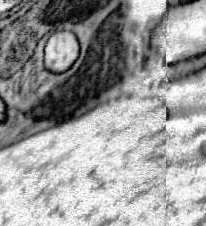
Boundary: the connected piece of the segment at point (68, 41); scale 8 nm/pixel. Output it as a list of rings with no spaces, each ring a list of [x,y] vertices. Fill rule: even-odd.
[[[58,31],[48,37],[44,57],[46,69],[50,69],[52,73],[64,73],[74,65],[78,57],[80,57],[80,43],[74,33]]]

